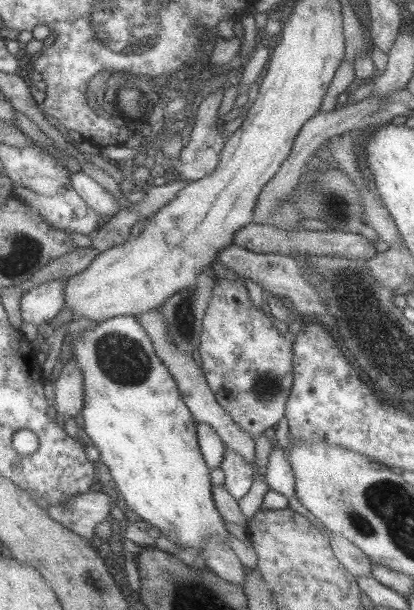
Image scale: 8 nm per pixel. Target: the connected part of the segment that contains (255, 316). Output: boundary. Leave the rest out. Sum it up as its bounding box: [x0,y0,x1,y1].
[197,278,294,440]

